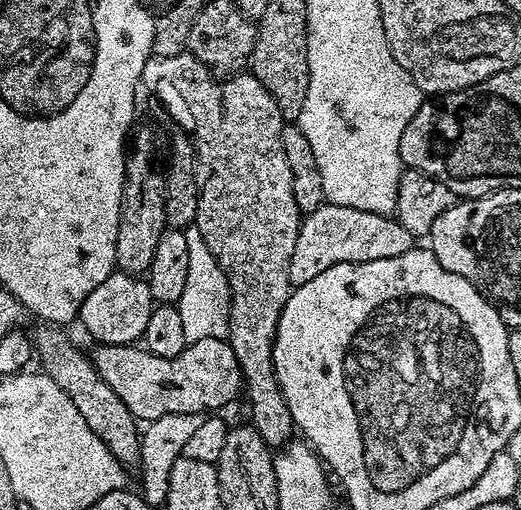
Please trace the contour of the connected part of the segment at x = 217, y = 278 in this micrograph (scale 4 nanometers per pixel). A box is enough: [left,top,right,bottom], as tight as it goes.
[176,226,231,344]

